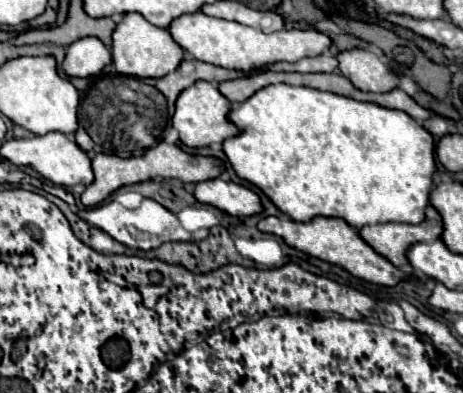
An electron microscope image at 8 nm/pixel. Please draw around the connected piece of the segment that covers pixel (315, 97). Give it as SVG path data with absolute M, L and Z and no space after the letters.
M280 83L268 85L244 103L234 105L228 117L240 129L240 135L224 141L224 153L236 175L262 189L262 193L290 219L306 223L318 215L340 217L356 229L390 221L424 221L424 209L436 169L434 139L408 113L386 109L376 103L354 101L336 93Z

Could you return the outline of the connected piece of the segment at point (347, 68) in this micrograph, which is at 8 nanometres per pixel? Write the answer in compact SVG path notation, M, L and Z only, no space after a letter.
M350 49L338 53L338 67L344 77L352 81L354 87L360 91L376 91L376 93L388 93L398 87L400 75L394 73L380 57L376 57L372 51L364 49Z

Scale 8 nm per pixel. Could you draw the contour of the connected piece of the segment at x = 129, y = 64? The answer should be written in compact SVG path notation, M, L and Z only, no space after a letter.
M138 13L122 15L112 39L114 39L114 45L112 45L114 67L122 75L132 75L132 77L140 77L140 79L164 77L172 71L176 71L180 61L184 59L184 49L180 49L180 45L176 45L172 35L168 33L168 29L160 29L160 27L148 23Z

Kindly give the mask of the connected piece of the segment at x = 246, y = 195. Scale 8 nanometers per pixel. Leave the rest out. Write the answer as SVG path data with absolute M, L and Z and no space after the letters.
M222 179L202 181L196 185L194 197L204 205L212 205L234 217L250 217L264 211L260 197L252 189L232 181Z

